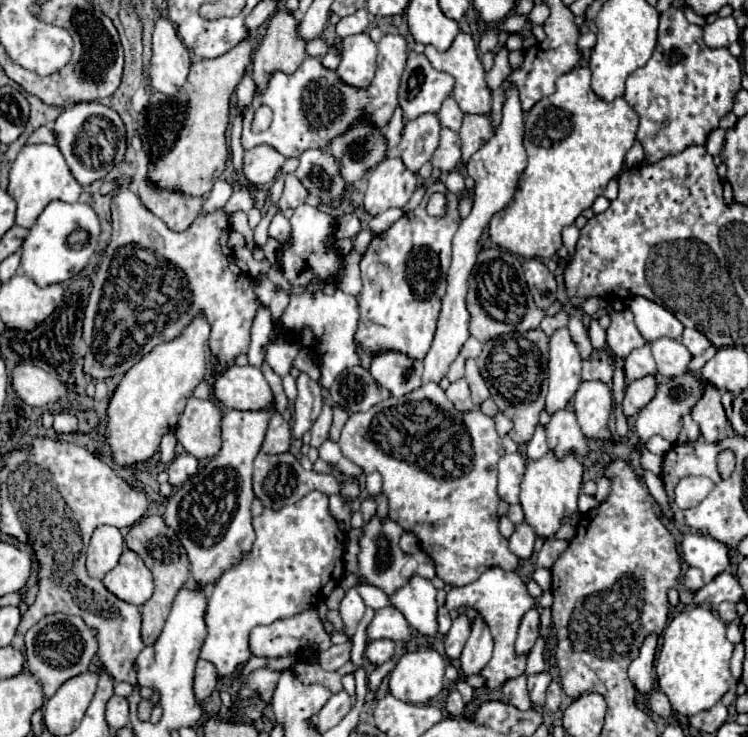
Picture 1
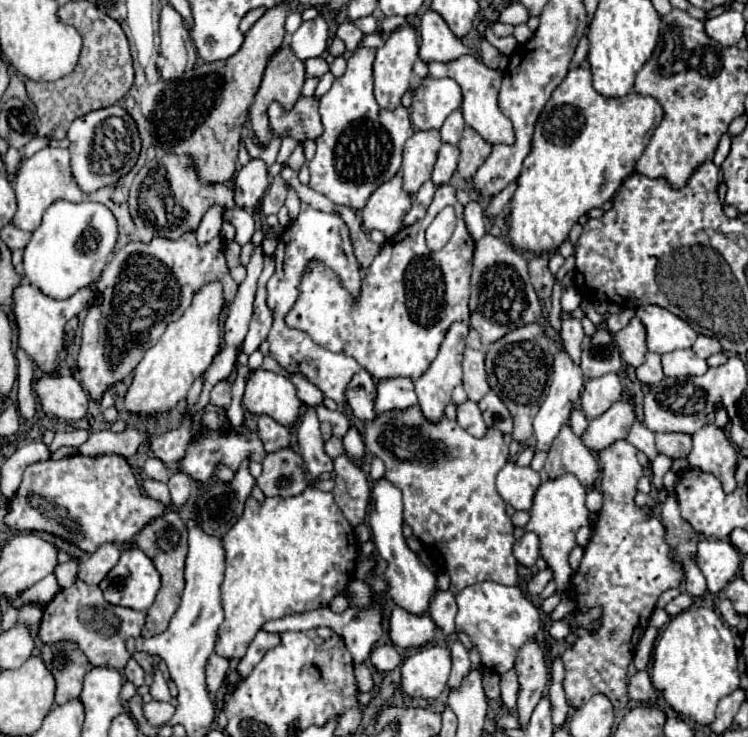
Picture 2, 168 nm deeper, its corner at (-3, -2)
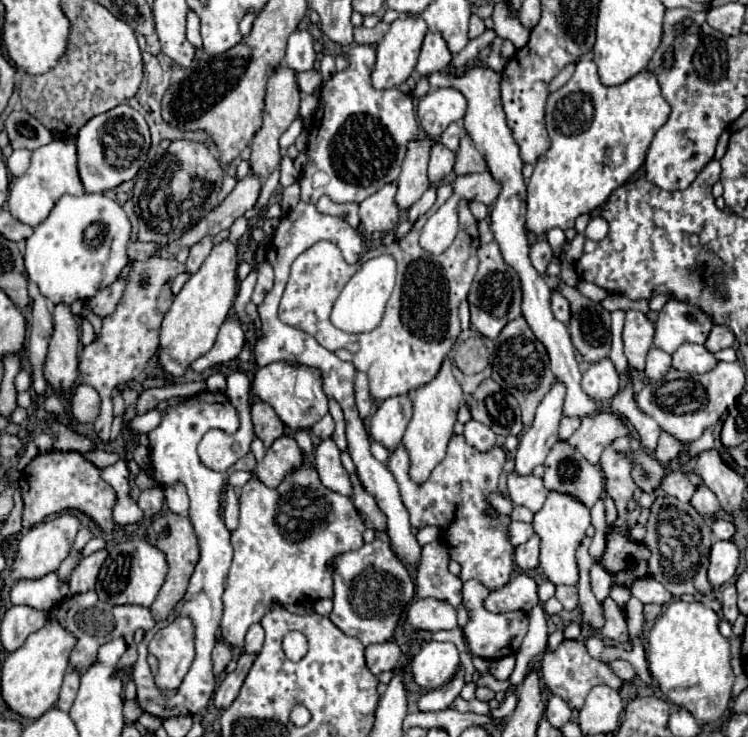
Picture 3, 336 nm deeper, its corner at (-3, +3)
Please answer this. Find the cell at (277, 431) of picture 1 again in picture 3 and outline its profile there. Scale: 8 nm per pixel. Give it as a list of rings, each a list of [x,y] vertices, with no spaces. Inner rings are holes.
[[[263,401],[253,403],[253,407],[251,407],[251,419],[253,419],[253,427],[255,427],[257,437],[263,441],[263,445],[267,449],[271,447],[271,443],[275,439],[279,439],[279,437],[285,435],[285,425],[275,415],[273,407],[267,405],[267,403],[263,403]]]

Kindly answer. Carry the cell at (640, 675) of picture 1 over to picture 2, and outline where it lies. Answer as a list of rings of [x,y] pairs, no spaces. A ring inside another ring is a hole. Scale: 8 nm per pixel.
[[[647,628],[645,634],[641,636],[637,648],[635,648],[635,656],[633,656],[633,664],[637,670],[645,670],[647,668],[647,662],[649,662],[649,654],[651,654],[651,648],[653,648],[653,640],[657,636],[657,628]]]

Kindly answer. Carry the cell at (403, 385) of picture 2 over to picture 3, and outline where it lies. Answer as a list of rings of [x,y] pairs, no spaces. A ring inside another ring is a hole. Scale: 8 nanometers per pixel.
[[[409,395],[383,399],[369,419],[371,437],[383,443],[389,451],[395,449],[401,443],[405,427],[411,419],[411,407]]]

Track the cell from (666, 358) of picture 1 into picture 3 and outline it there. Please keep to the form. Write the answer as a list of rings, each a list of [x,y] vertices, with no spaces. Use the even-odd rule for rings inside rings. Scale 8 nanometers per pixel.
[[[683,343],[671,357],[673,369],[687,373],[707,373],[717,365],[713,353],[709,353],[703,345],[695,343]]]

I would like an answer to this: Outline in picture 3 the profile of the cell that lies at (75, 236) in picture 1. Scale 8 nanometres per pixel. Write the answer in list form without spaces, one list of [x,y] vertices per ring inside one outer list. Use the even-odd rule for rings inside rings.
[[[85,193],[81,197],[63,195],[49,217],[37,225],[35,233],[27,239],[27,275],[51,303],[71,305],[73,301],[87,301],[101,287],[113,283],[119,269],[127,263],[125,247],[129,233],[129,219],[113,199],[99,193]]]

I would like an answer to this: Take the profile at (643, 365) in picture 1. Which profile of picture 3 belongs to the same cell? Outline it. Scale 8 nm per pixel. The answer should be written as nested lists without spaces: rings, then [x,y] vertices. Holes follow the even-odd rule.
[[[651,349],[647,355],[647,367],[645,367],[645,375],[653,381],[663,379],[663,375],[671,369],[671,355],[661,351],[661,349]]]

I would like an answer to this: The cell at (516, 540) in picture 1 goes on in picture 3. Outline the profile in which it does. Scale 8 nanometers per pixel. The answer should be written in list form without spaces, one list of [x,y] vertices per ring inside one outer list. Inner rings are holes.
[[[533,535],[529,541],[515,549],[515,563],[521,569],[535,569],[539,565],[539,537]]]

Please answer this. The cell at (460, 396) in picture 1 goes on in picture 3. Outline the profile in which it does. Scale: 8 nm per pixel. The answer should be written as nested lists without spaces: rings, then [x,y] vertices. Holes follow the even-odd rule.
[[[475,419],[465,423],[463,435],[465,435],[467,443],[471,443],[479,451],[487,451],[487,449],[495,447],[495,433],[487,425],[483,425],[483,423],[475,421]]]

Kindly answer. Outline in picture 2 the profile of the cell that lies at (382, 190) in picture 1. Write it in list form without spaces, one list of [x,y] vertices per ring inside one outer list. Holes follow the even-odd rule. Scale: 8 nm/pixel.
[[[401,174],[381,184],[363,208],[363,226],[367,230],[379,230],[385,238],[395,236],[403,228],[403,216],[411,208],[411,196],[403,192]]]

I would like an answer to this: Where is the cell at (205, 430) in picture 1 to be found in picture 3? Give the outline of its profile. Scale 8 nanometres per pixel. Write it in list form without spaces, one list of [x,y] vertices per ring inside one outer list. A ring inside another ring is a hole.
[[[227,485],[225,489],[225,509],[223,509],[223,517],[225,517],[225,525],[229,531],[233,531],[237,527],[239,521],[239,501],[235,495],[235,487]]]

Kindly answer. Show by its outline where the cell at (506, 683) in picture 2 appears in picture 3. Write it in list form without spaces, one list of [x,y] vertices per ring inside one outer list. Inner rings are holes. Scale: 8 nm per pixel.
[[[513,655],[497,659],[497,661],[491,661],[491,673],[493,673],[495,679],[501,679],[501,681],[511,677],[513,667],[515,667],[515,657]]]

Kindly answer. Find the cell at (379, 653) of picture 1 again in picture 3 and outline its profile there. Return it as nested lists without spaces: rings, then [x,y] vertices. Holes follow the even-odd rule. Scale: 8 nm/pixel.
[[[393,641],[369,645],[369,647],[365,649],[365,659],[367,659],[367,669],[369,669],[373,675],[379,675],[379,673],[383,673],[383,671],[395,669],[397,661],[401,659],[401,649],[399,649],[397,643],[393,643]]]

